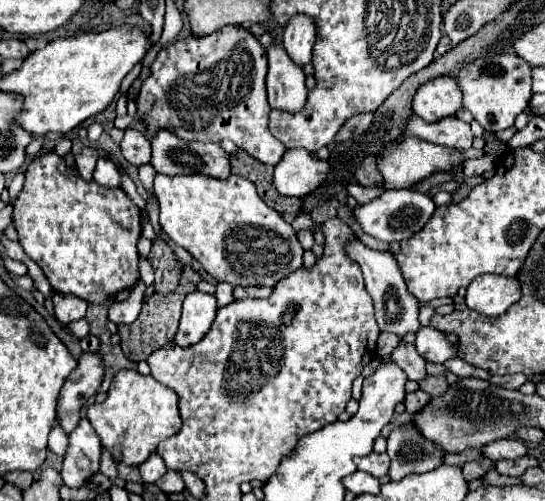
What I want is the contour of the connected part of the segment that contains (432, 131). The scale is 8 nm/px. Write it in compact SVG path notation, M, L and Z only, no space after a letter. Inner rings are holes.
M412 115L402 135L414 135L430 143L438 143L444 147L456 147L456 149L468 149L472 147L472 131L470 125L460 121L458 117L446 117L436 123L426 123L420 117Z

